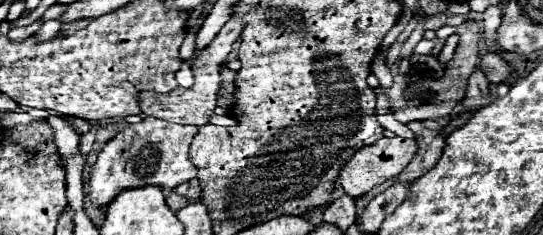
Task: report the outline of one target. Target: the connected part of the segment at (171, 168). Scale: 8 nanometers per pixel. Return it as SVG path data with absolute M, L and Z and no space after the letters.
M144 118L144 122L124 128L110 142L106 142L102 152L98 154L98 160L90 174L92 202L96 206L106 206L120 190L126 188L146 184L176 188L178 184L192 180L198 174L198 170L188 156L188 148L196 132L198 132L196 126L182 126L156 118Z

